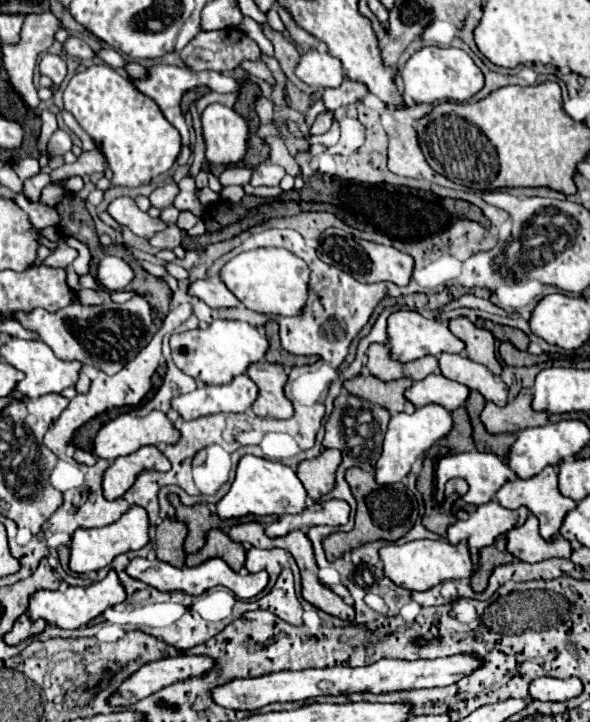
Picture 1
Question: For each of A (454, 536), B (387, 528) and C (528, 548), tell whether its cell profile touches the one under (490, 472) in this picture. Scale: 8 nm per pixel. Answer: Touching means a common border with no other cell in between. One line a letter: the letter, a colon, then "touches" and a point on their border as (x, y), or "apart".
A: touches (486, 503)
B: apart
C: apart

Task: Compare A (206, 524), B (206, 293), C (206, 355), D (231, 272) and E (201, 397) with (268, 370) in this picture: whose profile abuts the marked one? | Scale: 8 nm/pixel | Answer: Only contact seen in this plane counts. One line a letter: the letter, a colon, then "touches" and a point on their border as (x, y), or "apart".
A: apart
B: apart
C: touches (252, 363)
D: apart
E: touches (255, 385)

